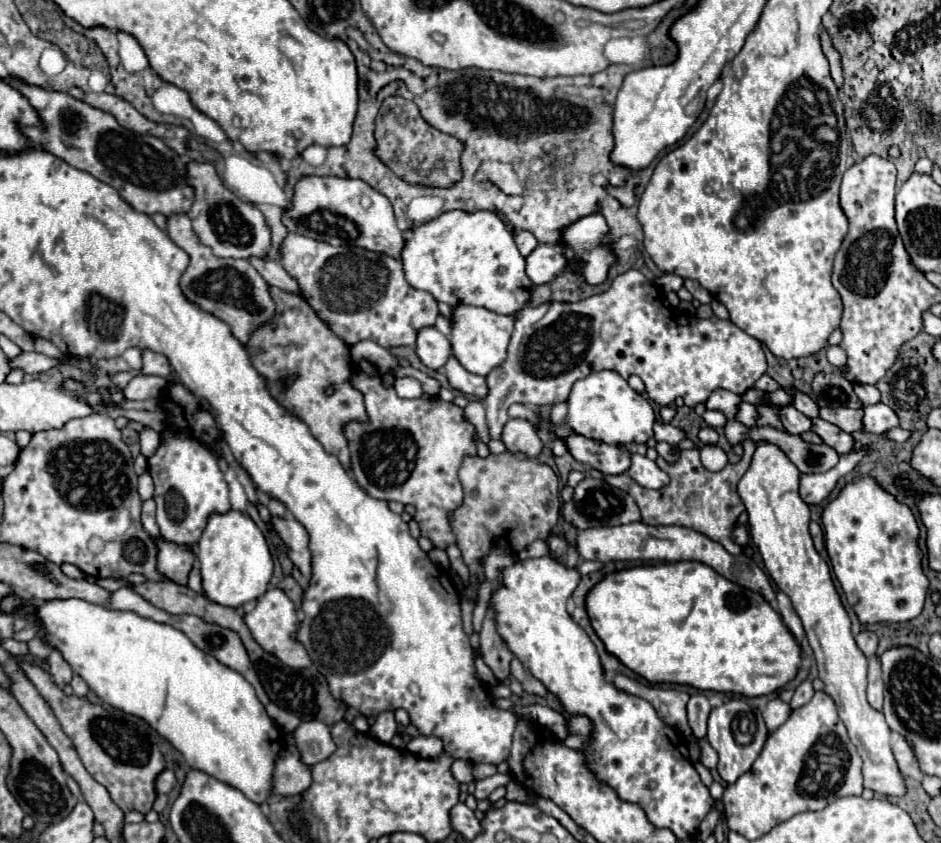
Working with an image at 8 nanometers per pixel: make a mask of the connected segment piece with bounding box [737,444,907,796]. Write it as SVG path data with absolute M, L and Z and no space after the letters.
M773 444L757 446L749 470L737 484L737 494L749 516L751 541L761 554L769 576L777 588L791 598L795 612L803 622L805 636L815 652L819 678L825 684L823 692L837 704L839 718L847 726L849 738L863 758L863 786L883 796L905 796L907 788L891 752L891 730L887 728L883 714L865 698L867 658L855 644L851 620L831 580L829 566L817 554L809 534L809 506L799 496L799 476L801 472L787 456L783 456L783 452L779 452L779 448Z

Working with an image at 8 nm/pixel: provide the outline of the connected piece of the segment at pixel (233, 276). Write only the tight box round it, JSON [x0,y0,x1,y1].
[167,214,275,344]

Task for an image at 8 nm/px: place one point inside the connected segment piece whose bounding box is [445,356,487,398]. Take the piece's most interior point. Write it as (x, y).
(472, 385)

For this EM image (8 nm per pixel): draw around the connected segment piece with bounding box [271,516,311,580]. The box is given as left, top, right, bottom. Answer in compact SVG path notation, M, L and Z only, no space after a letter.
M271 516L271 526L277 536L285 542L291 562L301 570L301 574L311 578L311 552L309 552L309 534L293 516Z

